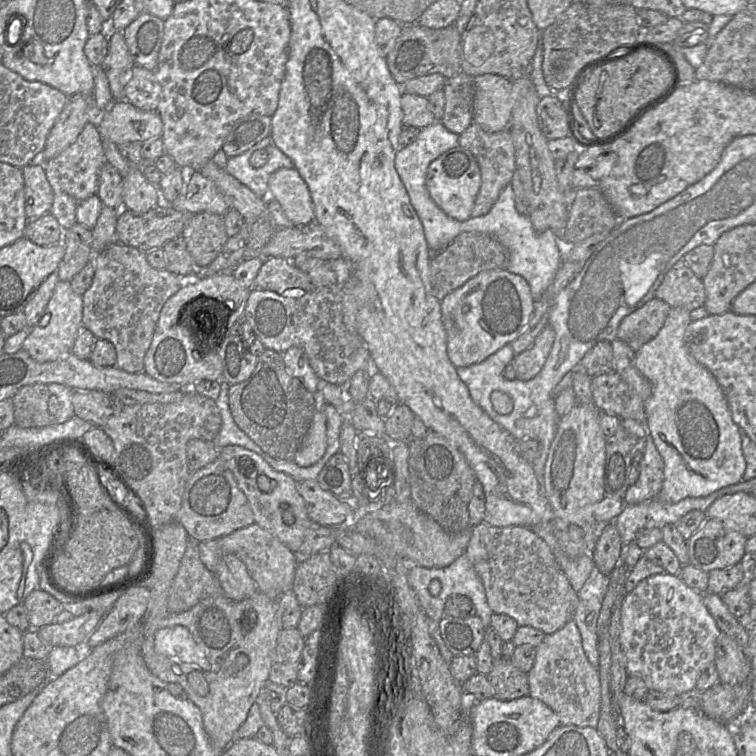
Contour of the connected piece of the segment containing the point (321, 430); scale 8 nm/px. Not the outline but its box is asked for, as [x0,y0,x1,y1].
[294,409,327,467]

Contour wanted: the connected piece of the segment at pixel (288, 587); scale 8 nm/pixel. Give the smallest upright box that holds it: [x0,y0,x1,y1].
[198,524,297,600]

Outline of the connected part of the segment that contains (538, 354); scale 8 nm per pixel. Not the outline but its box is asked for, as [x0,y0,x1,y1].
[512,324,555,380]

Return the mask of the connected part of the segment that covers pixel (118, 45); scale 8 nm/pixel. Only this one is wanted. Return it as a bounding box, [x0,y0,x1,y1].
[100,30,135,100]

